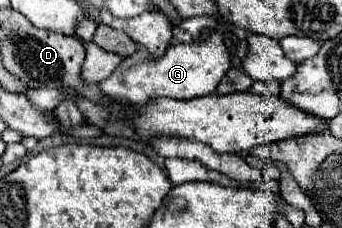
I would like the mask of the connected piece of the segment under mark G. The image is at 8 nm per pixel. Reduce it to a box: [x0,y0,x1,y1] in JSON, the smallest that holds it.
[99,32,231,106]

